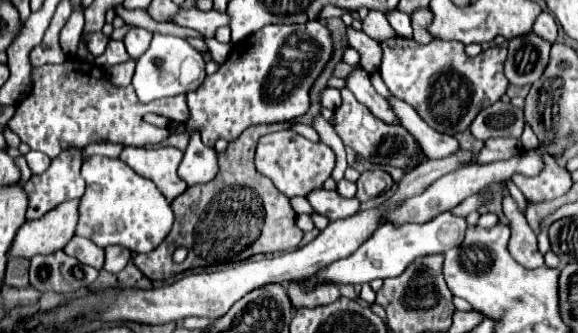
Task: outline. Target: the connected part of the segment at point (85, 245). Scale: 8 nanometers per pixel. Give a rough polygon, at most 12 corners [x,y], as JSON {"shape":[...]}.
{"shape":[[74,236],[64,252],[102,270],[104,252],[88,238]]}

